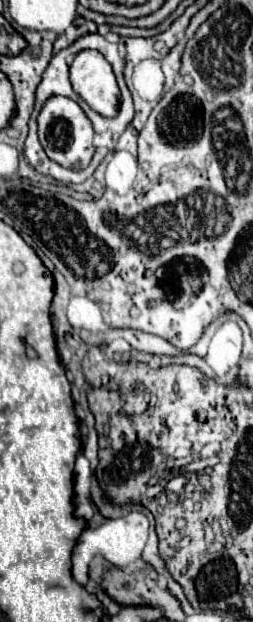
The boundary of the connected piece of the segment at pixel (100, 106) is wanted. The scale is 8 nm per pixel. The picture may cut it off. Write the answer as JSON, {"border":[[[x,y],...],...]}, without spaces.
{"border":[[[81,51],[71,65],[71,85],[75,93],[99,115],[115,117],[119,105],[119,87],[111,65],[97,51]]]}

